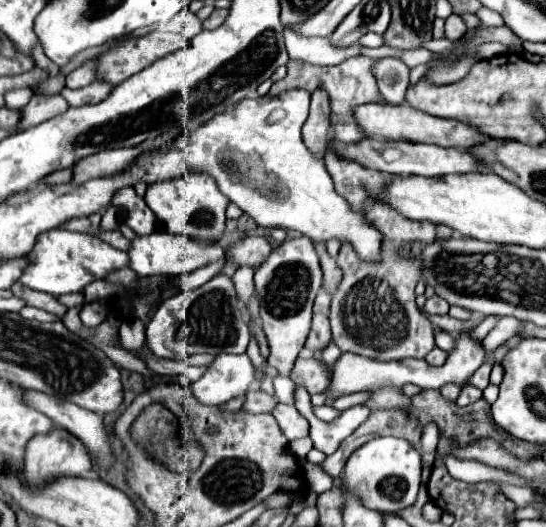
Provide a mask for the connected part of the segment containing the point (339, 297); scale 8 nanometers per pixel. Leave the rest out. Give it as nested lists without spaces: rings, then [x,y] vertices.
[[[327,149],[325,167],[327,167],[327,171],[335,183],[335,191],[349,203],[349,207],[355,213],[363,213],[363,217],[377,231],[383,233],[383,247],[381,247],[381,259],[379,261],[359,259],[359,255],[355,253],[355,249],[349,243],[343,243],[339,249],[337,265],[343,271],[343,279],[341,279],[341,283],[333,295],[333,301],[331,301],[329,321],[331,321],[331,329],[333,329],[333,341],[337,343],[337,347],[343,353],[349,351],[349,353],[369,357],[375,361],[393,361],[393,359],[405,359],[405,357],[423,359],[435,347],[433,325],[427,321],[427,317],[423,317],[423,313],[415,305],[415,285],[421,279],[423,261],[419,257],[407,257],[403,253],[403,249],[405,249],[405,245],[411,245],[411,243],[423,243],[423,245],[433,243],[435,241],[435,225],[429,221],[411,221],[411,219],[403,217],[401,213],[397,213],[395,209],[391,209],[391,205],[385,205],[381,201],[381,193],[389,185],[385,173],[363,167],[361,163],[355,163],[355,161],[347,161],[337,153],[337,149]]]

